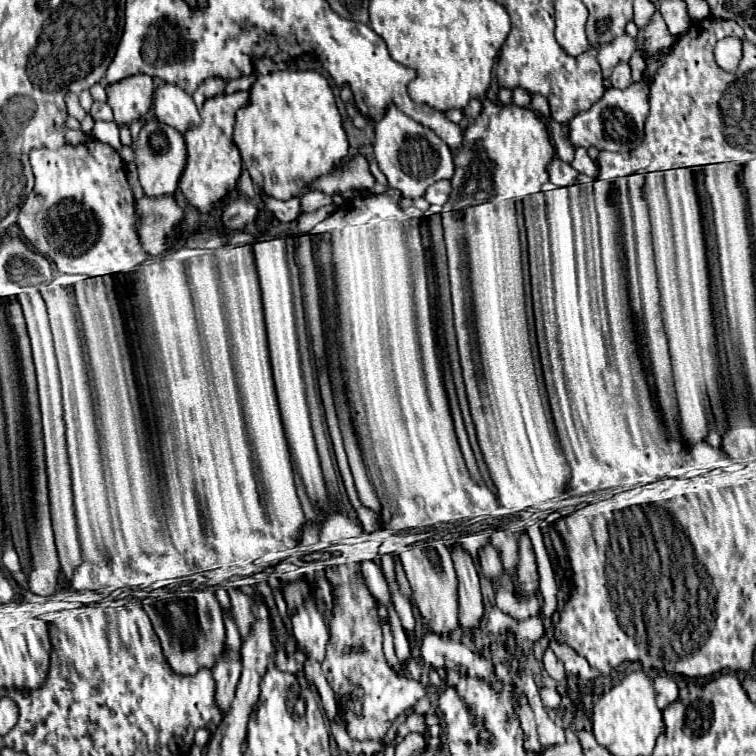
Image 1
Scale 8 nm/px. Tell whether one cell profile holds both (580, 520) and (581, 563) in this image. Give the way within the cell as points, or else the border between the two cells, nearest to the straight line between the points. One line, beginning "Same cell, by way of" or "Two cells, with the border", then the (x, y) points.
Same cell, by way of (579, 543)

